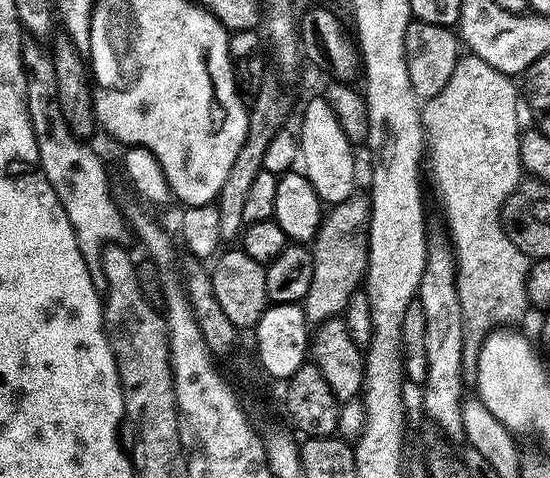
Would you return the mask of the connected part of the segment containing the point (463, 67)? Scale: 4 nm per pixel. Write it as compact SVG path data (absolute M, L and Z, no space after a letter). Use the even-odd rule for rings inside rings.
M464 55L461 56L454 67L454 71L450 75L450 83L446 83L446 87L442 87L442 91L437 97L427 98L420 110L420 123L424 126L426 134L426 157L429 162L432 160L432 181L436 184L436 193L440 196L440 205L444 208L444 217L448 220L449 227L452 228L453 246L451 245L451 248L454 250L457 297L461 305L464 336L467 344L472 347L479 346L489 333L501 327L515 326L517 324L515 321L522 320L524 312L530 309L527 297L527 277L530 258L511 242L511 239L504 233L501 225L501 209L504 208L506 200L511 197L522 180L522 166L520 161L522 124L520 125L520 117L516 114L516 97L518 101L518 85L515 80L509 79L502 71L490 67L490 63L486 63L482 59L471 55Z

